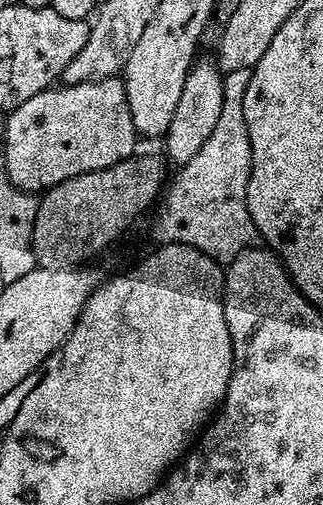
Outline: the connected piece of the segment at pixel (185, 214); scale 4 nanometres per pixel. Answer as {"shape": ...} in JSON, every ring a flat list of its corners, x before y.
{"shape":[[233,71,223,76,223,100,221,101,221,117,213,128,213,133,197,149,197,157,193,157,178,168,179,173,172,178,170,185,162,196,156,210,157,217,153,223,153,235,158,244,185,244,205,253,220,265,235,260,241,252,254,250,262,244,260,231,253,224,247,203,248,181,251,176,252,145,249,141,249,129,245,129,245,109,243,98,245,89,249,89,250,71]]}

